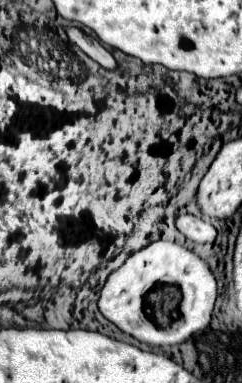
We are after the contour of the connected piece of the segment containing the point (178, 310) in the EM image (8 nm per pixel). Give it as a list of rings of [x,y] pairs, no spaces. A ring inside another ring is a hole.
[[[157,240],[113,270],[99,294],[99,312],[121,332],[149,346],[173,346],[211,322],[217,282],[209,266],[189,248]]]

